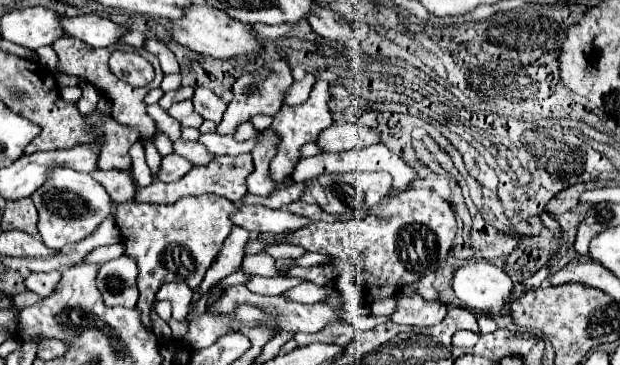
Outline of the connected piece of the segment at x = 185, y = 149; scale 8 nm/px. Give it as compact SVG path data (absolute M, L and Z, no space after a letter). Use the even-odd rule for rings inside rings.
M181 137L177 141L173 141L173 151L177 151L177 155L185 157L193 165L203 165L213 159L213 155L209 155L205 147L199 147L197 141L185 141Z

